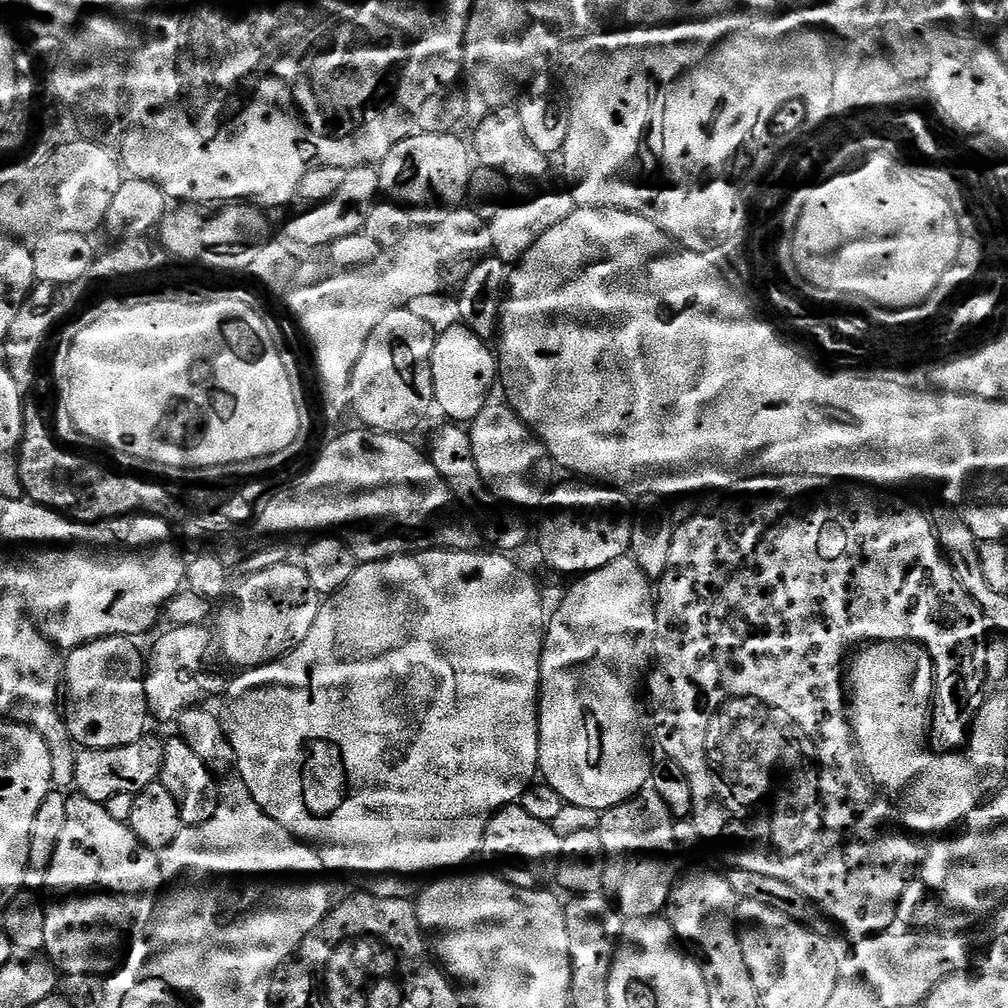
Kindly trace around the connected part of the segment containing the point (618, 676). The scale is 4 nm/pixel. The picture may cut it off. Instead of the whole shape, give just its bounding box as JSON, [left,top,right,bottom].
[539,555,657,814]

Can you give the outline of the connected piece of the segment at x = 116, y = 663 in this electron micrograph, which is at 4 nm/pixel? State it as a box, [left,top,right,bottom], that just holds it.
[62,636,150,750]

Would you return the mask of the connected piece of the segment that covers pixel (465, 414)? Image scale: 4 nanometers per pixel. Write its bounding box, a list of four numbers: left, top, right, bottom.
[432,325,499,424]

